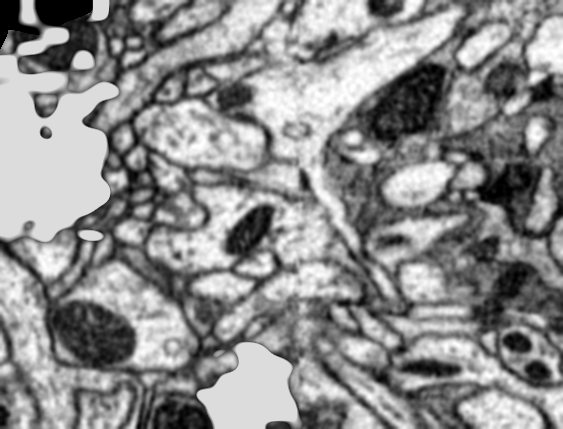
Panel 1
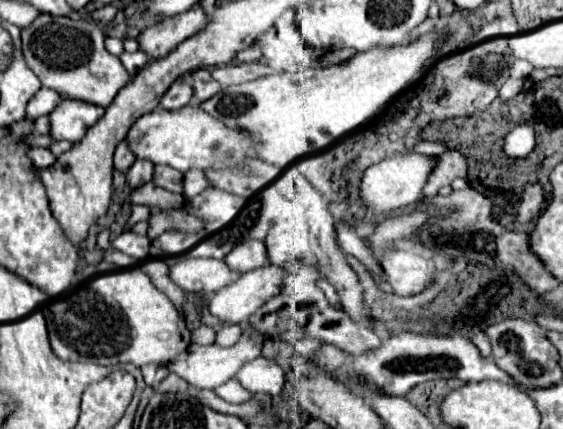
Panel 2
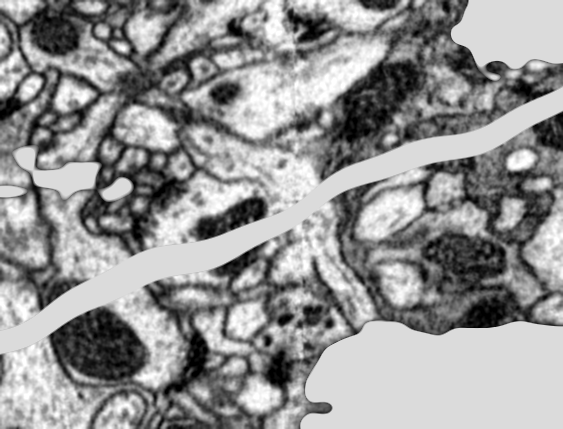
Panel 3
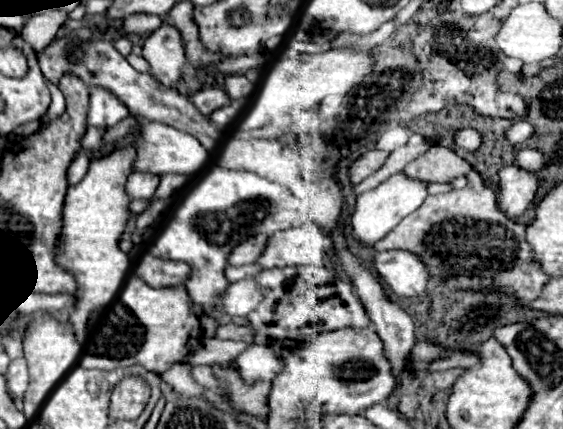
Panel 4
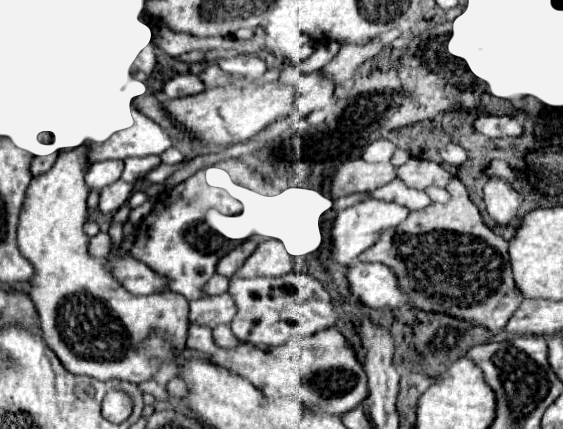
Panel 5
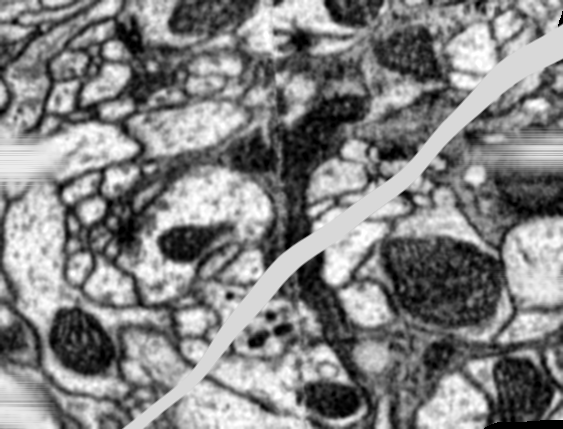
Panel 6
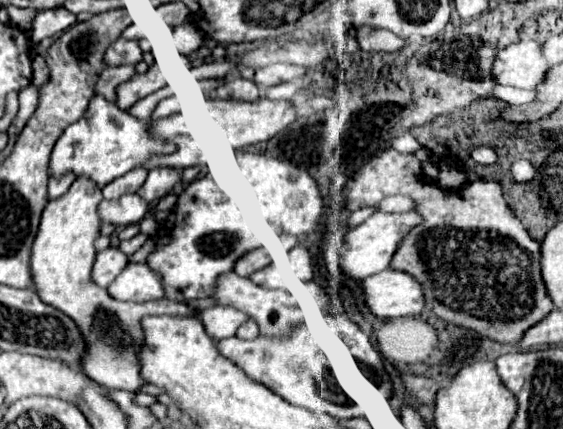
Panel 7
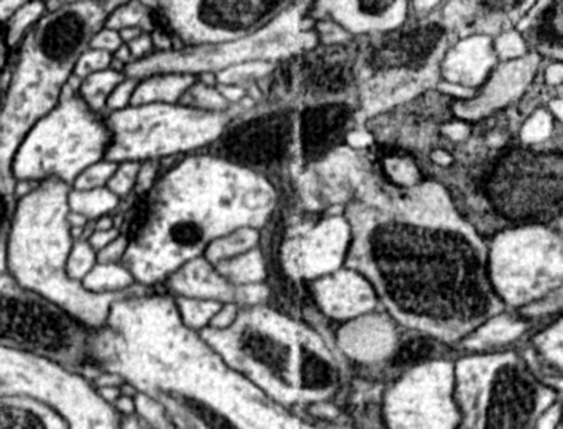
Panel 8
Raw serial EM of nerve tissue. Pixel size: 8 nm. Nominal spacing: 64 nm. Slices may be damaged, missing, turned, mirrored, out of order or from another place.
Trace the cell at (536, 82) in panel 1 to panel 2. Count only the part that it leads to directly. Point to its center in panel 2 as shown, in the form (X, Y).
(521, 69)

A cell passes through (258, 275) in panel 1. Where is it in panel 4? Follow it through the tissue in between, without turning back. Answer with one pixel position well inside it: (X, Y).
(249, 252)

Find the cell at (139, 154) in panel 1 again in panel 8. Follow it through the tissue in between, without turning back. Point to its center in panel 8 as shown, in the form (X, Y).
(124, 181)

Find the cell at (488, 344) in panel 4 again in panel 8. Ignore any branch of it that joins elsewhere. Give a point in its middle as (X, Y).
(417, 408)

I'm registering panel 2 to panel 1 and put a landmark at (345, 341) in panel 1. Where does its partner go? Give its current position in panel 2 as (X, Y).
(342, 336)

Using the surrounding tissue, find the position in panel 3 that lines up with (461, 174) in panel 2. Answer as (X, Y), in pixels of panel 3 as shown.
(469, 191)

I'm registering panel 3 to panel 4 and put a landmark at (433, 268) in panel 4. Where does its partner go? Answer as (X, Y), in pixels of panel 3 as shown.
(418, 282)

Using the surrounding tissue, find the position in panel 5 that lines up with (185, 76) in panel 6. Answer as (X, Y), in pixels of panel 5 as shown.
(209, 68)

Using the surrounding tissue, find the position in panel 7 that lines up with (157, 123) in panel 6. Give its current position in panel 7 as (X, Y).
(223, 111)

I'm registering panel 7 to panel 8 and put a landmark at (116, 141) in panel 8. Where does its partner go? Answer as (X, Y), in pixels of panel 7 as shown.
(141, 151)

